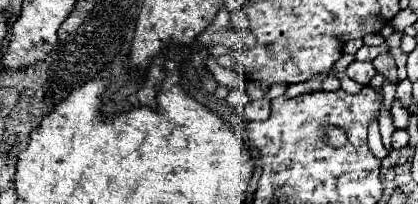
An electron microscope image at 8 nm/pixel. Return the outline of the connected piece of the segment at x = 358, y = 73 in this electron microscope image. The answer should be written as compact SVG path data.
M353 62L351 66L349 66L349 70L347 70L347 74L355 80L355 82L359 82L359 84L369 84L369 80L375 76L375 68L373 68L373 64L367 64L367 66L361 66L359 62Z

